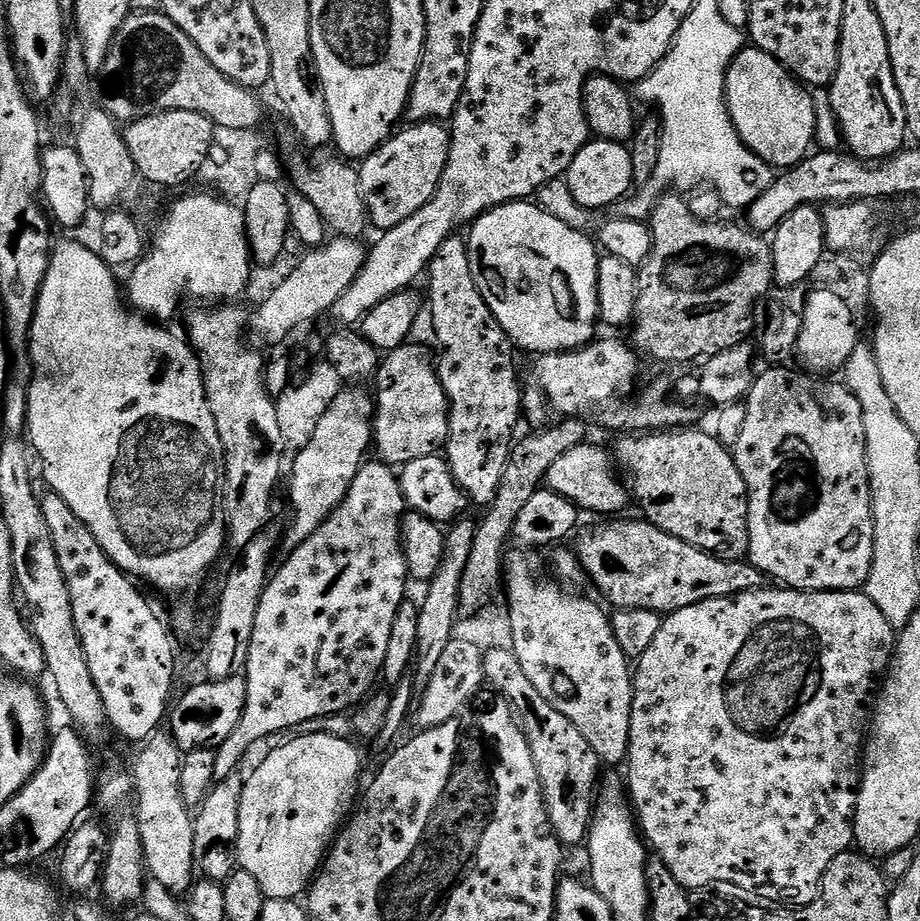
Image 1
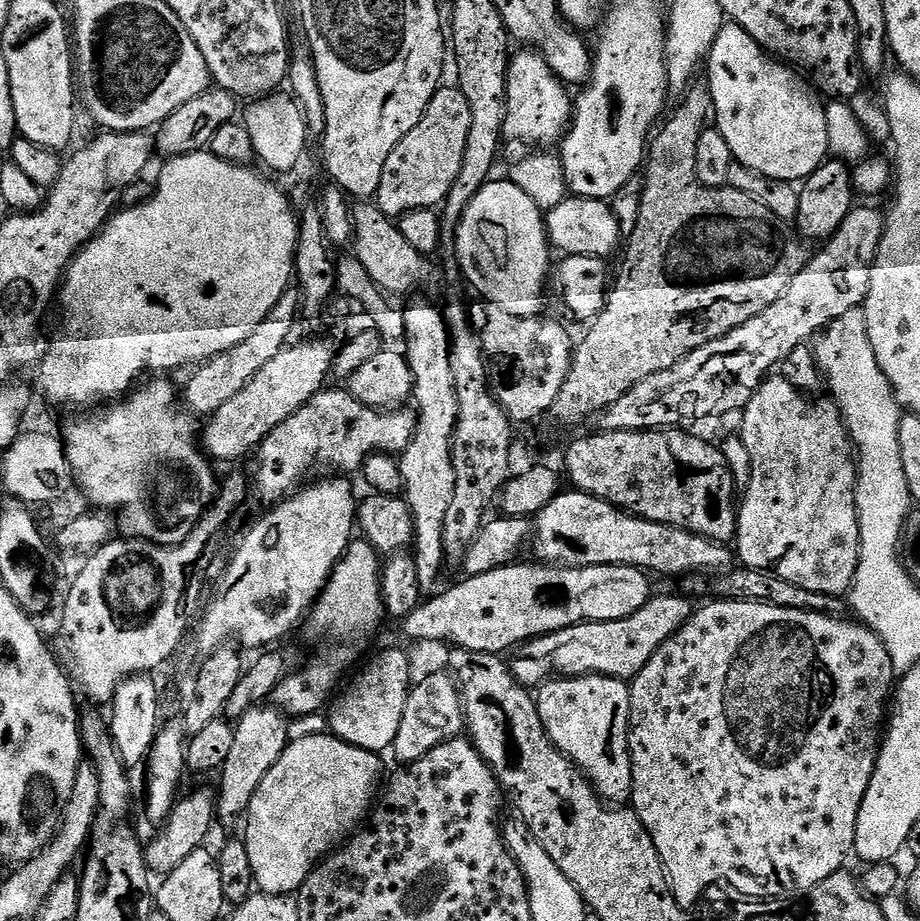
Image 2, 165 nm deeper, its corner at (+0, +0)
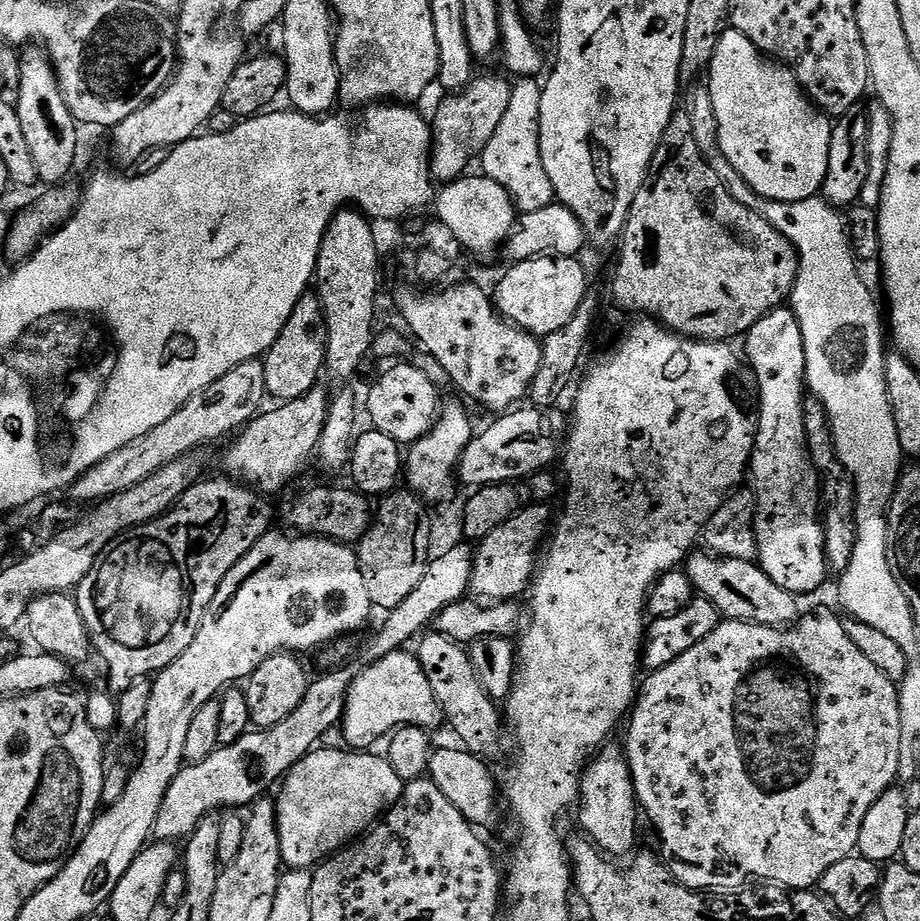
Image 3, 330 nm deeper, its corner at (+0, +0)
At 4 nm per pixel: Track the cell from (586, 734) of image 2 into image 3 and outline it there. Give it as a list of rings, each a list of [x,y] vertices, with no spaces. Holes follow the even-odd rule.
[[[609,742],[588,761],[588,767],[580,778],[580,828],[585,837],[591,840],[605,857],[620,858],[616,856],[631,857],[637,851],[636,845],[636,812],[638,816],[638,805],[636,803],[636,791],[632,785],[632,775],[628,769],[628,757],[625,749],[620,748],[615,742]]]

